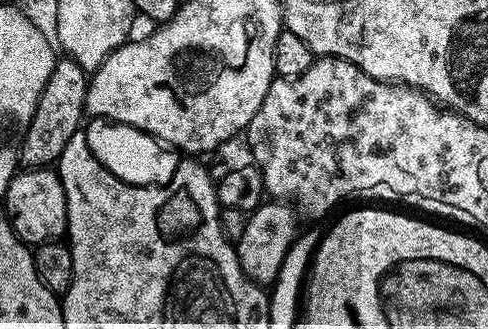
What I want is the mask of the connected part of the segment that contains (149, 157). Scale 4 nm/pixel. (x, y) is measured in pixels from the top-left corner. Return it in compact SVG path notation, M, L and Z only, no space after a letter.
M92 117L83 128L87 146L109 172L121 181L141 187L161 187L169 184L181 161L180 153L170 149L155 137L135 127Z

